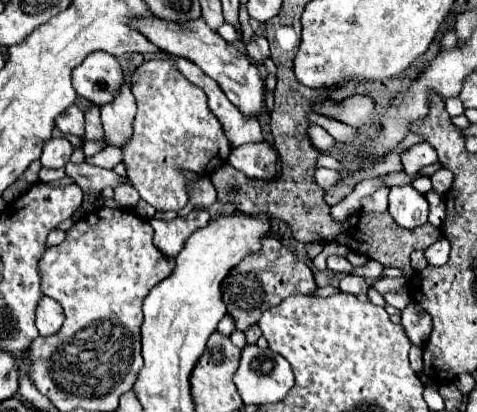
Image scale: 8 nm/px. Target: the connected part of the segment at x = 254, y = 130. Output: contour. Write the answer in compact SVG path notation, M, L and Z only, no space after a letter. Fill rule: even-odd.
M175 59L175 61L177 61L177 69L185 75L185 79L205 91L209 111L217 117L231 147L241 147L245 143L263 141L263 133L261 133L259 121L255 117L245 117L239 111L239 107L235 107L227 99L227 95L221 91L221 87L211 77L203 75L203 71L199 71L199 67L195 67L195 63L187 63L187 59Z

